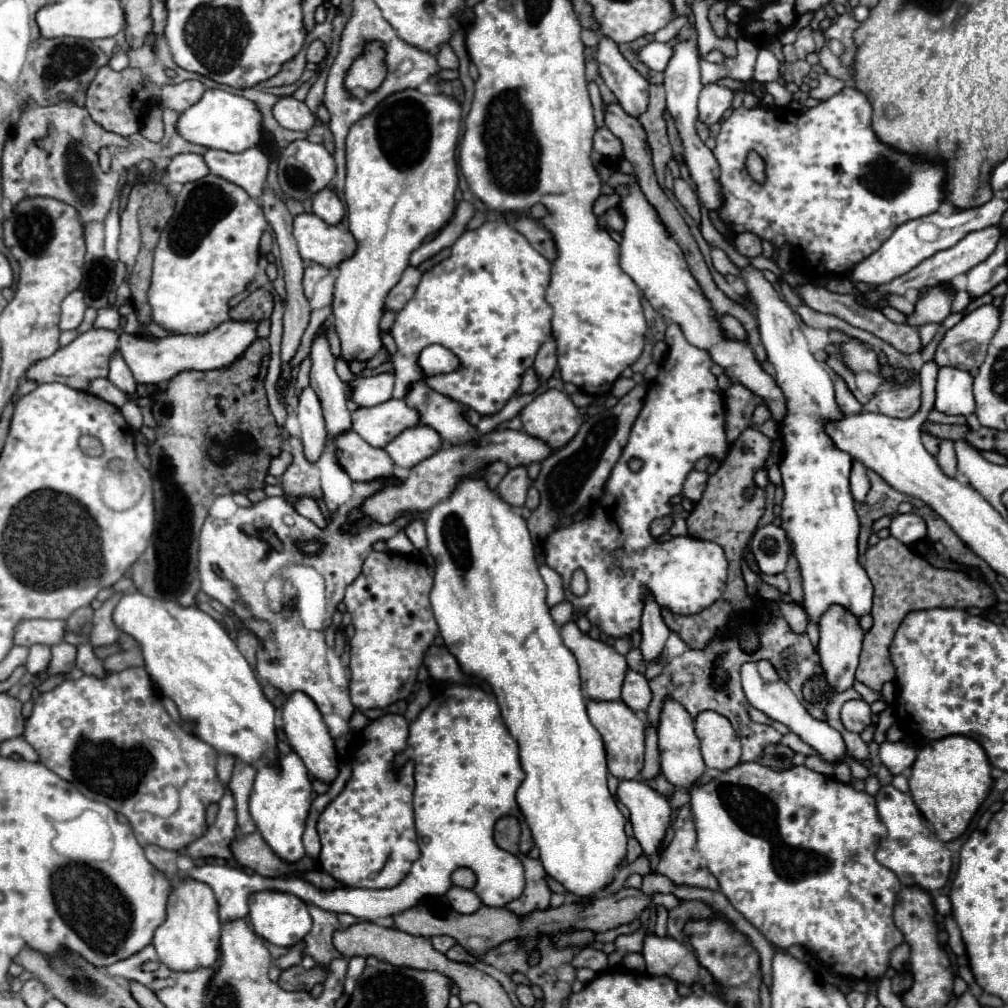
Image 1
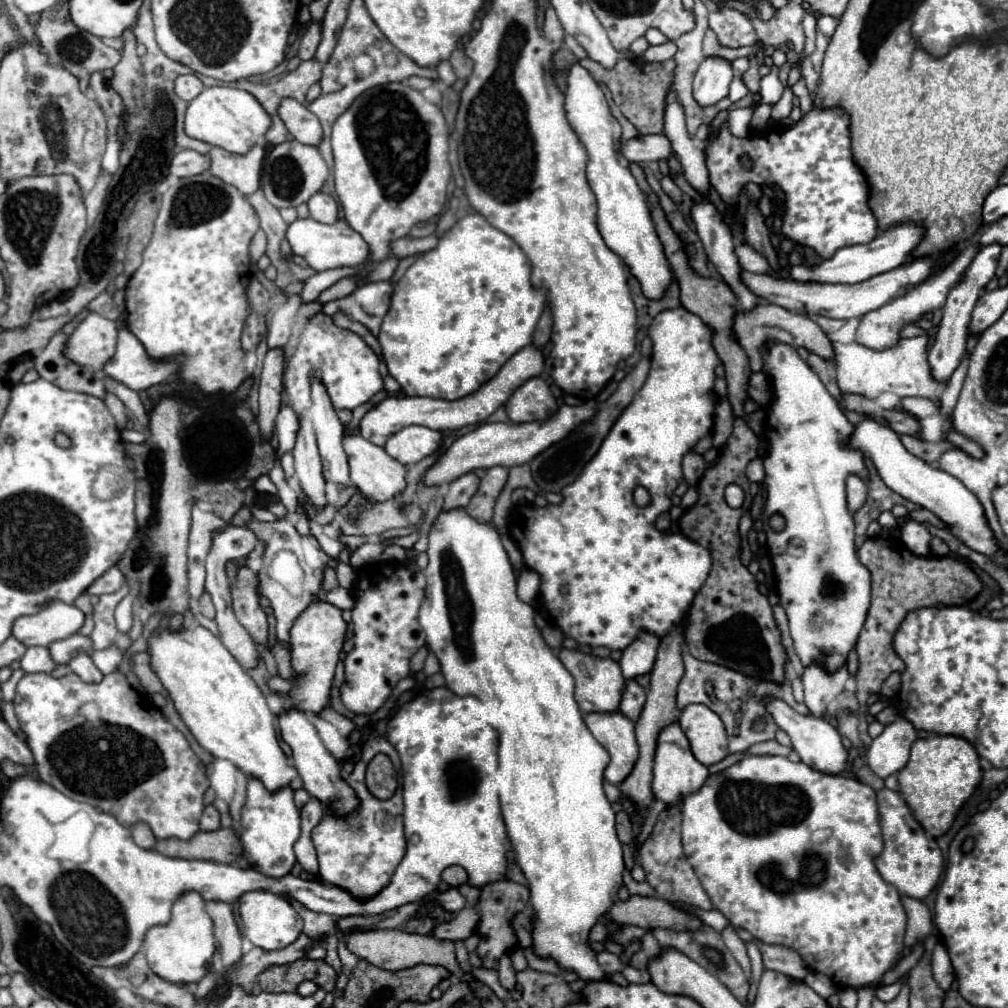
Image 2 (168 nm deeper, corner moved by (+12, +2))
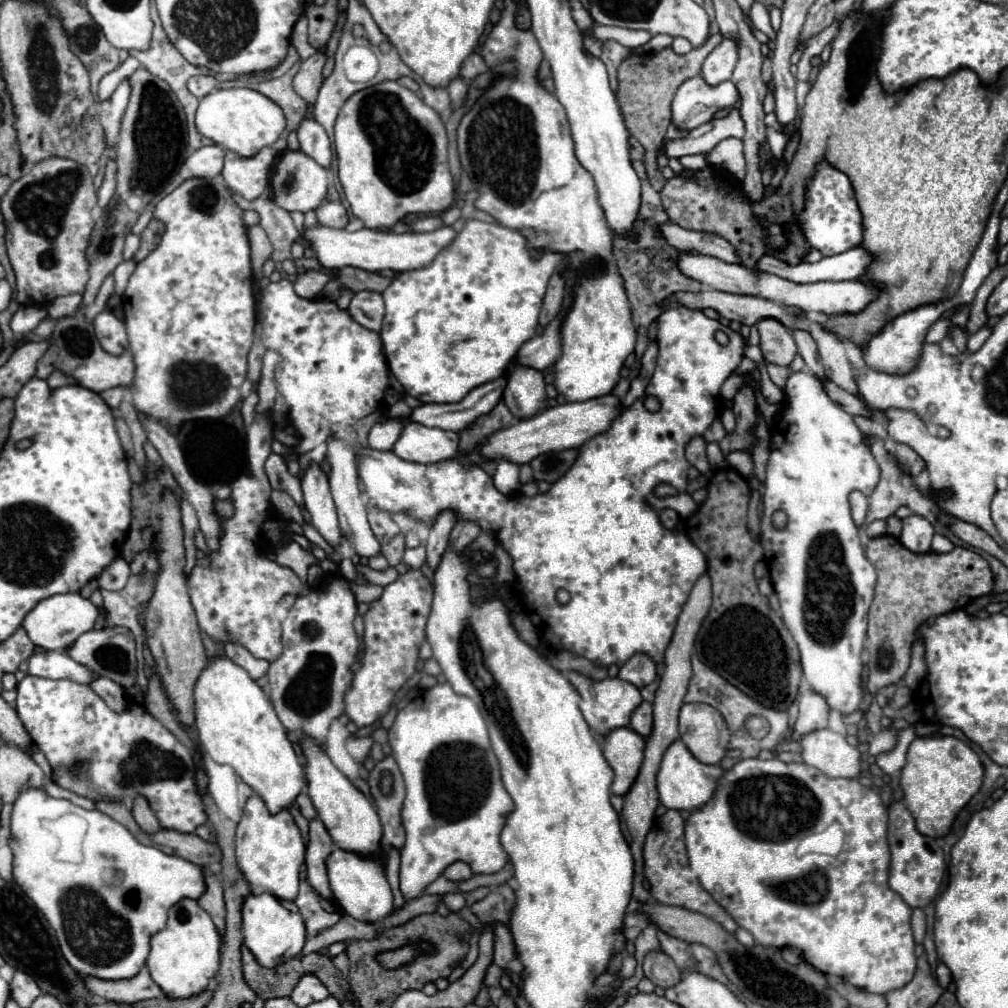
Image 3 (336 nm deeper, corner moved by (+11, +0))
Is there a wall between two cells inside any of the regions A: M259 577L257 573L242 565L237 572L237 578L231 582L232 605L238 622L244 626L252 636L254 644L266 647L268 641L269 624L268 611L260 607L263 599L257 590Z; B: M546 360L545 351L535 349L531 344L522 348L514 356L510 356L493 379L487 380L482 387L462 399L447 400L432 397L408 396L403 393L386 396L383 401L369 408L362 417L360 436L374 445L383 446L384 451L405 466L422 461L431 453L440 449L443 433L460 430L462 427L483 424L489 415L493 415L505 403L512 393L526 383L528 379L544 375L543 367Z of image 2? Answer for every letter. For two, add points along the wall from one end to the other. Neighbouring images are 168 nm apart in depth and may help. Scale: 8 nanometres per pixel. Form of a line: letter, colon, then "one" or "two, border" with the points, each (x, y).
A: one
B: two, border (441, 432), (422, 424), (409, 424), (396, 431), (383, 446)

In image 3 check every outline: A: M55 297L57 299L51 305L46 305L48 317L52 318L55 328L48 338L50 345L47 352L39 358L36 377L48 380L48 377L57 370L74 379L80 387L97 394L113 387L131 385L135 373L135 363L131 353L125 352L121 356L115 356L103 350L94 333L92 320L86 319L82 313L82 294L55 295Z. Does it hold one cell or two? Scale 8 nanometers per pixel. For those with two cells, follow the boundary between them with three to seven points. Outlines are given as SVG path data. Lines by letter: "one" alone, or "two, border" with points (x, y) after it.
A: one

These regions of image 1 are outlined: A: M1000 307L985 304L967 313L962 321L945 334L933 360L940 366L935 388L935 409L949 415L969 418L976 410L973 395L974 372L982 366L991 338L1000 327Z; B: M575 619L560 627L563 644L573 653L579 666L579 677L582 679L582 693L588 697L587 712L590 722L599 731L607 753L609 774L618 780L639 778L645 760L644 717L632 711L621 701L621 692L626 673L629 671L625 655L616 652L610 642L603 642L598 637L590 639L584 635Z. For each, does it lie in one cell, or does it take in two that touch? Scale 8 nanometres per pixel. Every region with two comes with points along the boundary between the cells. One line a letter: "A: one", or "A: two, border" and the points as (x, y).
A: two, border (940, 367), (945, 365), (955, 366), (973, 372)
B: two, border (590, 700), (605, 700), (620, 700)

